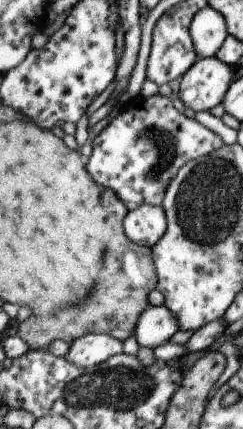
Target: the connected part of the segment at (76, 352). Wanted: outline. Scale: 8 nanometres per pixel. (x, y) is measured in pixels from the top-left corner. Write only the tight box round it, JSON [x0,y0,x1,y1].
[62,334,122,369]

